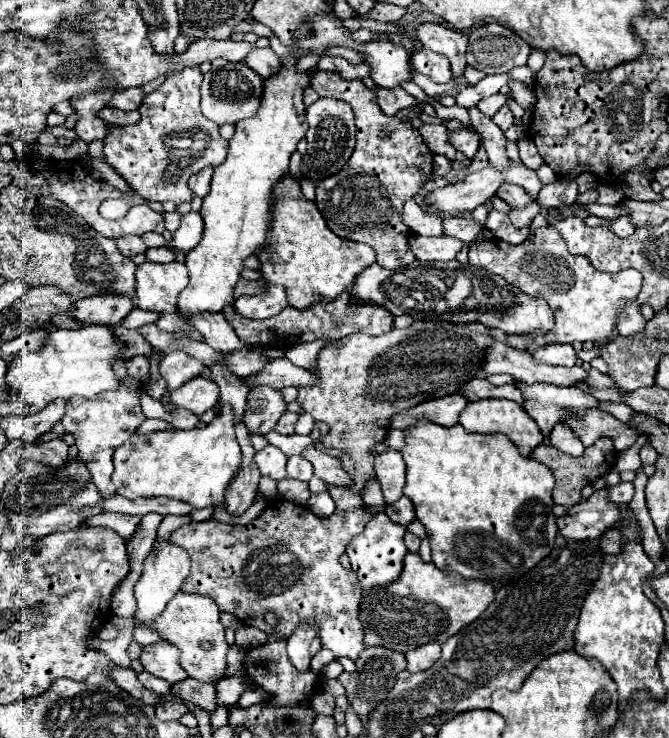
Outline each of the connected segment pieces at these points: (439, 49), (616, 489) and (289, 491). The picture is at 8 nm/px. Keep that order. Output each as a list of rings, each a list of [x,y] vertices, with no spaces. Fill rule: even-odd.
[[[424,23],[416,29],[416,37],[424,43],[426,49],[434,53],[442,53],[450,59],[452,75],[460,77],[466,67],[466,35],[462,31],[444,27],[440,23]]]
[[[620,481],[614,487],[608,487],[608,499],[622,505],[622,503],[630,503],[634,497],[634,485],[632,483],[624,483]]]
[[[283,479],[277,482],[279,498],[305,506],[311,496],[308,483],[296,479]]]

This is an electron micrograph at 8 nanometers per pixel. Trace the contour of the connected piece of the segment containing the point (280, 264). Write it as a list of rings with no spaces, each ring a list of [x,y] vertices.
[[[286,173],[284,179],[280,179],[280,183],[274,187],[274,203],[272,203],[272,215],[270,215],[270,233],[268,239],[264,243],[264,247],[258,251],[258,255],[264,255],[264,265],[260,265],[256,271],[262,273],[266,283],[272,285],[280,285],[286,289],[288,295],[288,303],[296,309],[304,309],[310,307],[312,303],[320,301],[320,299],[334,299],[338,297],[344,289],[350,291],[356,275],[360,271],[364,271],[364,267],[370,267],[376,261],[374,249],[364,245],[364,243],[354,243],[348,239],[340,239],[338,235],[334,235],[324,217],[320,215],[318,207],[310,201],[304,199],[302,191],[300,191],[300,183]]]

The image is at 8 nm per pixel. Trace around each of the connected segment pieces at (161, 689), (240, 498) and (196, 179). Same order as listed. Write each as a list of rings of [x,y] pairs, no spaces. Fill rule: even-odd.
[[[142,671],[142,673],[138,675],[138,679],[140,679],[140,683],[142,683],[146,689],[150,689],[150,691],[156,693],[156,695],[170,693],[170,685],[168,685],[164,679],[158,679],[158,677],[154,677],[154,675],[148,675],[146,671]]]
[[[242,421],[236,423],[236,439],[242,447],[242,467],[236,473],[236,479],[232,479],[232,483],[228,485],[228,491],[226,491],[226,505],[228,505],[230,515],[242,515],[252,505],[252,501],[256,497],[258,481],[260,481],[260,471],[254,463],[254,453],[256,451],[250,443],[248,429]]]
[[[206,167],[206,171],[192,175],[192,179],[188,181],[188,187],[192,189],[192,193],[200,199],[204,199],[210,191],[210,179],[212,179],[212,167]]]

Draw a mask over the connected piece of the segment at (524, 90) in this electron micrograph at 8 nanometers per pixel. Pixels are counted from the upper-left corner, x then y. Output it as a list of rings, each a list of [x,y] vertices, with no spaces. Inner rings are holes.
[[[512,80],[509,82],[509,87],[511,90],[511,97],[518,103],[518,105],[522,105],[524,109],[532,109],[534,107],[534,103],[536,103],[536,95],[534,95],[534,91],[532,91],[532,87],[528,87],[526,84]]]

